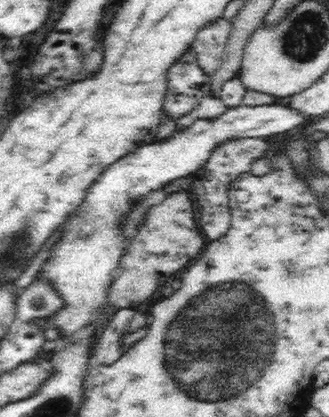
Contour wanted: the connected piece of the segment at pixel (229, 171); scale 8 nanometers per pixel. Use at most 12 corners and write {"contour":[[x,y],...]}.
{"contour":[[263,137],[229,139],[191,175],[208,242],[231,225],[230,183],[270,154]]}

